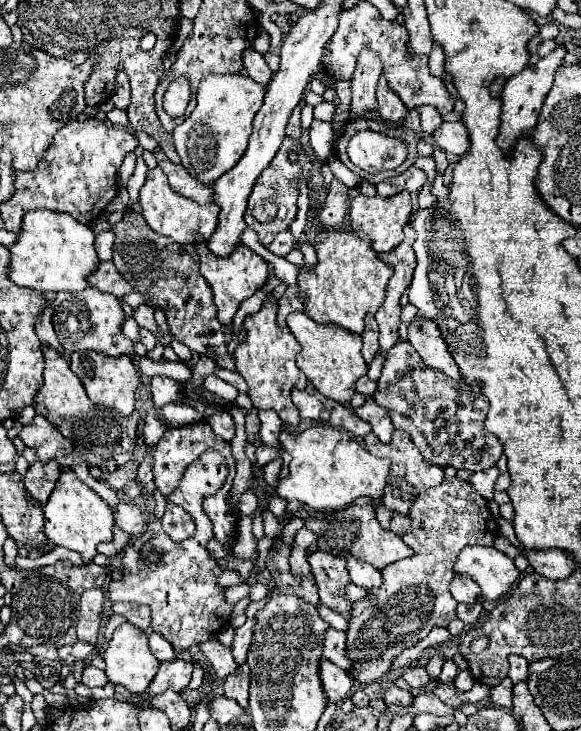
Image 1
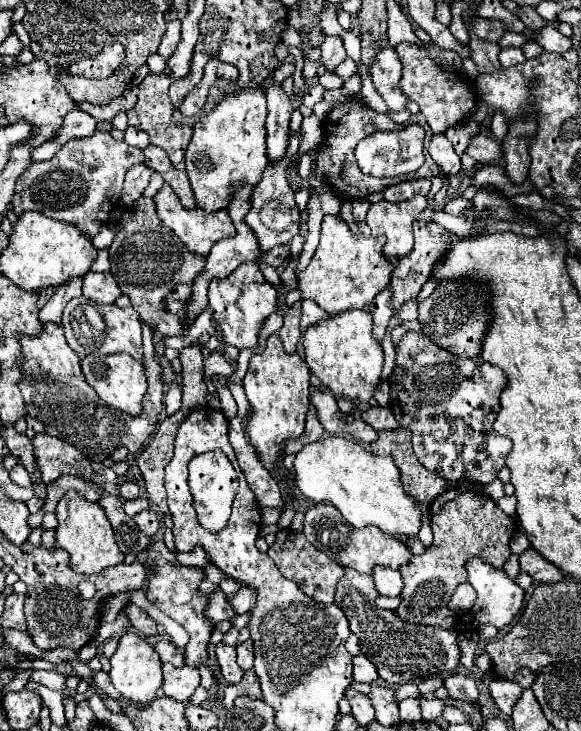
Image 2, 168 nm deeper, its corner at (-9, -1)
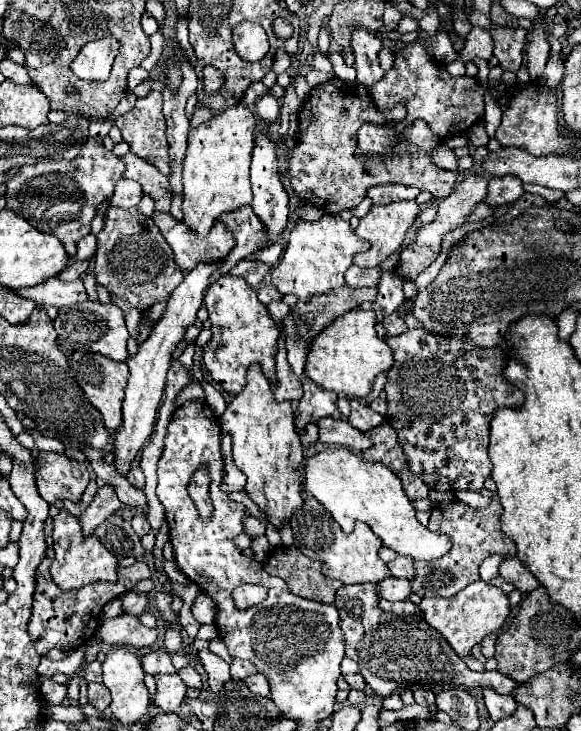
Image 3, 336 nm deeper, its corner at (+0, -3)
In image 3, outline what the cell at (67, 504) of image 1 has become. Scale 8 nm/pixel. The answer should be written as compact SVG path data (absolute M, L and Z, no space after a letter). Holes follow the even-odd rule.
M61 510L53 518L53 524L55 524L55 528L53 528L55 558L51 564L51 578L55 580L55 584L61 590L77 590L77 588L83 588L83 586L95 584L95 582L115 582L115 578L117 578L115 556L111 556L95 536L85 538L81 534L81 526L75 516L71 516L67 510Z

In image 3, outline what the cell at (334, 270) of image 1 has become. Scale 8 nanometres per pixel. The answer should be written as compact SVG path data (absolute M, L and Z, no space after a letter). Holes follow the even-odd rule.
M321 216L317 222L299 220L291 230L289 244L281 262L271 270L273 286L285 296L295 294L299 300L309 300L315 294L341 288L345 284L345 270L351 266L351 260L357 252L365 252L369 242L359 240L351 224L341 216Z

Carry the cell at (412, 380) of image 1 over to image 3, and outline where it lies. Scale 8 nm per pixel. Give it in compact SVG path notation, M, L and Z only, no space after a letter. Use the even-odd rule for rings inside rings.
M425 328L407 330L399 336L387 338L393 348L395 364L387 372L385 392L389 412L385 420L395 428L397 440L405 452L409 470L417 474L429 490L453 492L453 490L481 490L483 482L491 476L491 460L487 456L489 424L497 408L523 406L523 394L519 388L503 378L507 364L507 352L503 348L479 348L471 346L467 338L441 338Z

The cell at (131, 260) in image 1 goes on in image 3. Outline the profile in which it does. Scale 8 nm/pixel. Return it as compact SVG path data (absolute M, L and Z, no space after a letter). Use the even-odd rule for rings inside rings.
M109 206L103 230L97 234L95 278L99 284L121 300L133 304L137 310L143 310L151 302L165 302L181 284L183 276L179 266L175 266L171 248L151 218L141 216L137 208L125 210Z

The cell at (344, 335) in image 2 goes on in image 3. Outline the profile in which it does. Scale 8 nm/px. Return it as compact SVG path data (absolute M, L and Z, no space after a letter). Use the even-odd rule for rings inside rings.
M361 308L337 318L313 340L307 354L307 376L335 394L343 392L349 398L365 398L371 392L377 374L387 372L393 366L393 350L377 336L375 324L375 312Z

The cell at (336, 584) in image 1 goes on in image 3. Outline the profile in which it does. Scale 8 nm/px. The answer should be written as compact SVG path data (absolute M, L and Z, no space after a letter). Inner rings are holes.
M375 584L341 586L335 598L345 634L347 656L361 668L361 676L379 696L391 696L409 686L465 686L465 688L493 688L499 694L511 694L517 684L497 670L473 672L423 618L415 614L389 614L377 606Z

